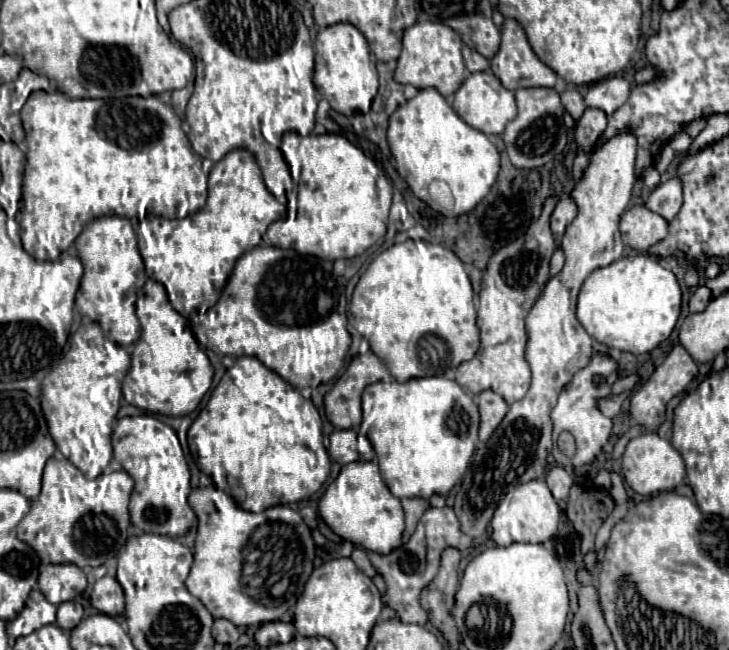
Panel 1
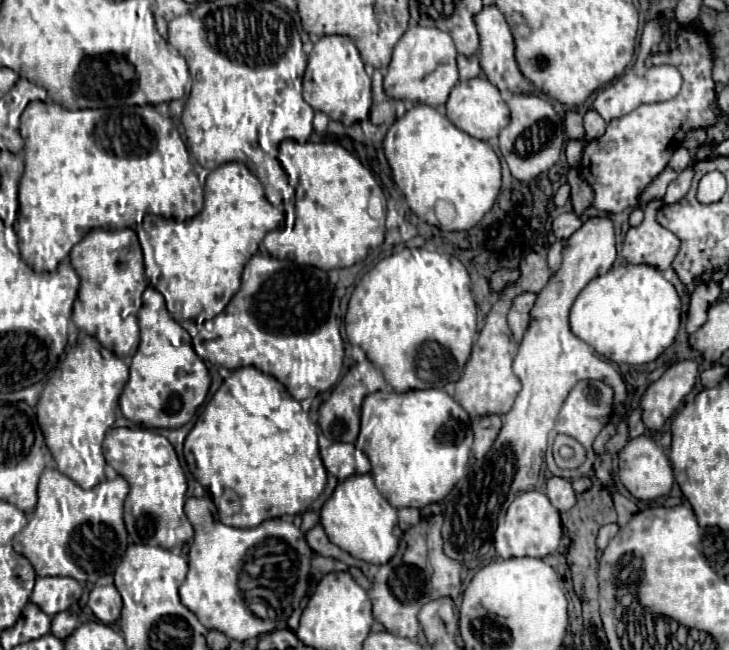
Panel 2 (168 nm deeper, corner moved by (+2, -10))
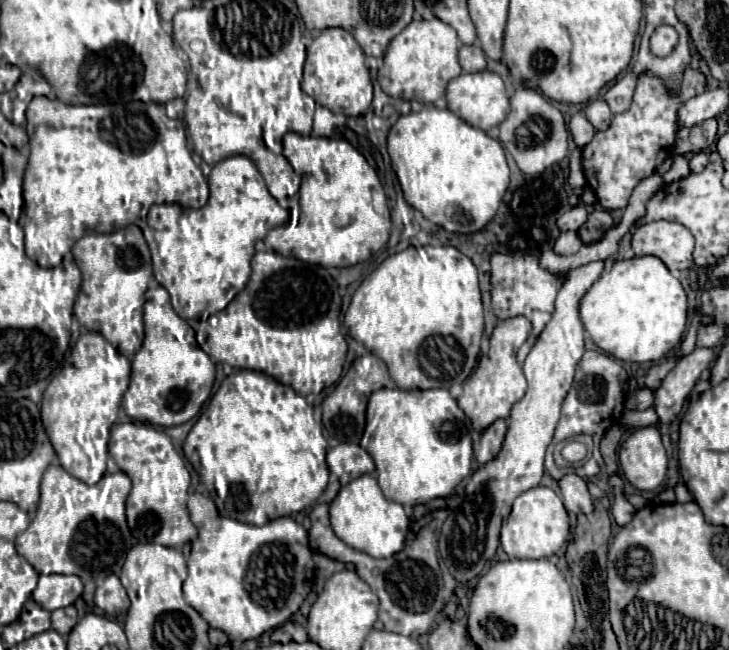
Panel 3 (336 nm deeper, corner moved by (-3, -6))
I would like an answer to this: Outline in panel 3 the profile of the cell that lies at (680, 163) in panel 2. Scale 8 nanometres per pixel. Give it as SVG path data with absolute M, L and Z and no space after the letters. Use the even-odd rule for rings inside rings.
M674 153L672 155L672 167L664 173L664 181L666 183L674 183L674 181L680 181L684 177L690 175L690 169L688 169L688 159L680 153Z

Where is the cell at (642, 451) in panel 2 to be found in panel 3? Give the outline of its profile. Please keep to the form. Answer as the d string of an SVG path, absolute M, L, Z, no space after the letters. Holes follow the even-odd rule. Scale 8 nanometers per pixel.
M644 427L628 435L618 453L624 477L640 491L660 487L668 471L668 455L656 427Z

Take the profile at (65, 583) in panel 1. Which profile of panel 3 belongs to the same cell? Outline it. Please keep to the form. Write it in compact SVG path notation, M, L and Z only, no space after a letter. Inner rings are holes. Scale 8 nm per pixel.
M40 575L38 587L32 593L34 601L46 611L72 605L82 595L82 581L76 575Z

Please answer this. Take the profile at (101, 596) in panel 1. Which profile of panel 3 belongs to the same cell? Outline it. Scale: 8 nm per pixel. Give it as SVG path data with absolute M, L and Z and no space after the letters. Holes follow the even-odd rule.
M108 575L104 579L104 583L96 589L94 595L94 603L110 617L114 619L122 619L130 607L128 595L120 583L120 579L116 575Z

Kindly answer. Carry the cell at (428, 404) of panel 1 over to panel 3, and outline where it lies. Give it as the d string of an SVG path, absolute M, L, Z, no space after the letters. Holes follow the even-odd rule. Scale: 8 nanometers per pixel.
M380 389L372 393L360 445L376 463L376 479L384 497L400 505L448 497L472 469L472 421L448 389Z

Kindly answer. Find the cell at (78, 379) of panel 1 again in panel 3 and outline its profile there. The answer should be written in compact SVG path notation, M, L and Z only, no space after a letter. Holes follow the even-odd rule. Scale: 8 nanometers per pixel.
M76 317L74 321L80 326L80 337L78 343L71 348L69 354L64 359L64 367L61 367L58 375L53 375L50 385L44 391L42 399L42 423L52 447L60 459L60 465L76 479L96 485L104 473L106 473L106 461L108 461L108 435L110 427L118 417L122 395L128 389L130 383L131 364L130 361L118 353L98 331L86 329Z

